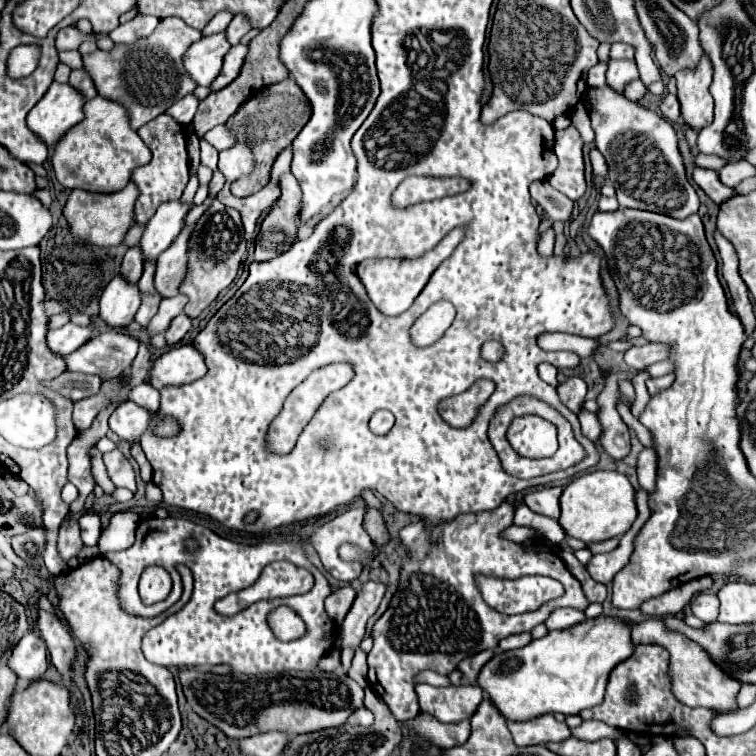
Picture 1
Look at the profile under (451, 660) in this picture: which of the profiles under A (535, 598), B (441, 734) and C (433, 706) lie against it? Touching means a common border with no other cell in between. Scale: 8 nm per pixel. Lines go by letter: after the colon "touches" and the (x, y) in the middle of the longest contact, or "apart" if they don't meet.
A: touches (515, 579)
B: touches (411, 718)
C: touches (417, 698)

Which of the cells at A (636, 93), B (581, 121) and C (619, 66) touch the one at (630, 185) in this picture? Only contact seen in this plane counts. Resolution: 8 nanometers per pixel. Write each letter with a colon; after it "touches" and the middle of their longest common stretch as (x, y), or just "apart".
A: touches (630, 99)
B: touches (590, 120)
C: touches (614, 90)

